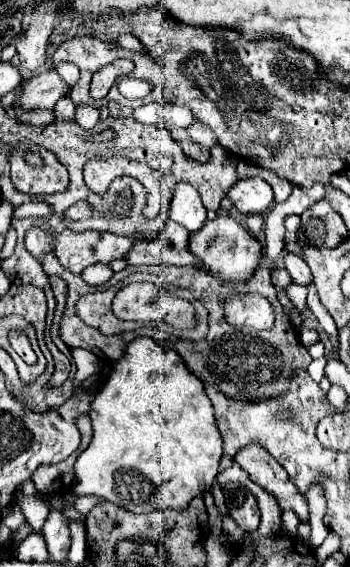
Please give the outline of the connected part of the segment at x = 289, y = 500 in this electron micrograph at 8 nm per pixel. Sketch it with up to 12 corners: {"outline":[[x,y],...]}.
{"outline":[[260,444],[236,453],[250,480],[280,510],[308,522],[308,504],[286,470]]}

